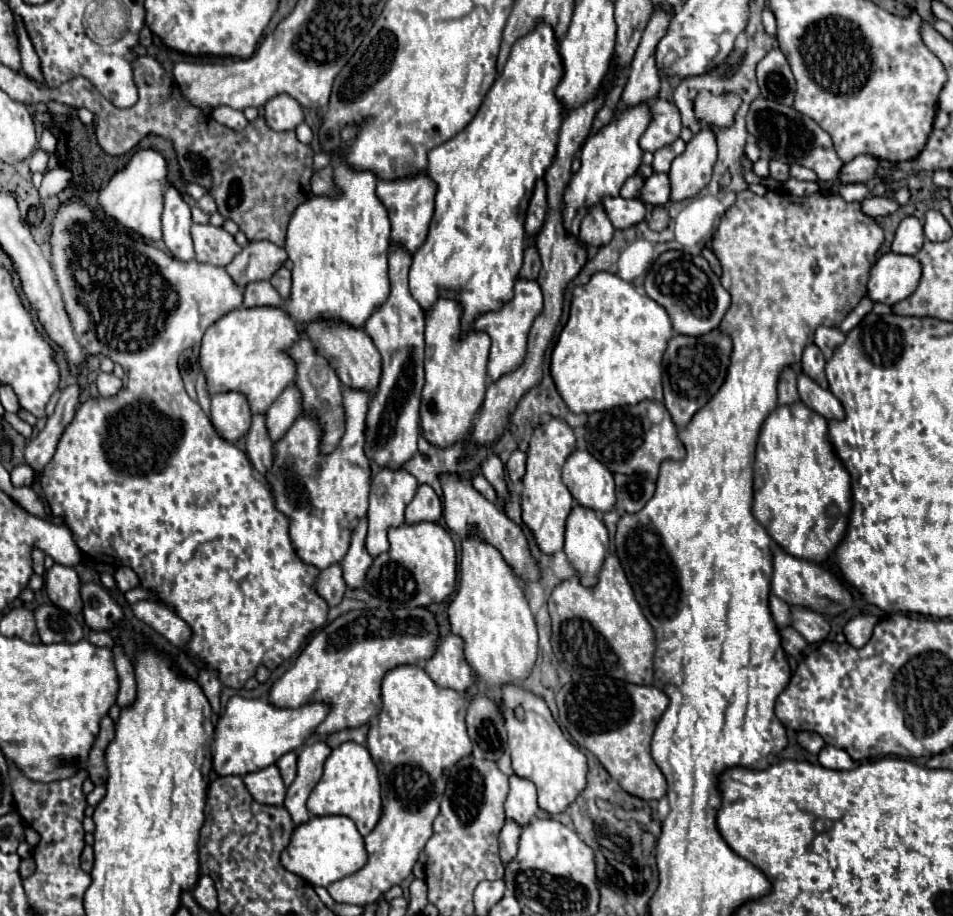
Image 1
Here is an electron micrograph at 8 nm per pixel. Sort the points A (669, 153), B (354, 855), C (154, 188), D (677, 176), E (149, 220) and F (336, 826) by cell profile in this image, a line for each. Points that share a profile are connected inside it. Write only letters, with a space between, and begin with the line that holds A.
A
B F
C E
D

